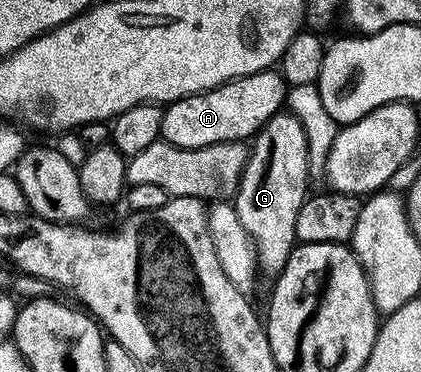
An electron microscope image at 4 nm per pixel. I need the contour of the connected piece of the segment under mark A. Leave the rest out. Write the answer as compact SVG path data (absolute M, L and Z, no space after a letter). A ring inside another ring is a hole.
M271 69L240 77L237 81L227 81L205 93L181 97L164 109L160 136L171 145L187 149L197 149L223 141L244 141L253 136L252 125L261 128L281 110L287 98L287 90L288 85L284 78L277 70Z

